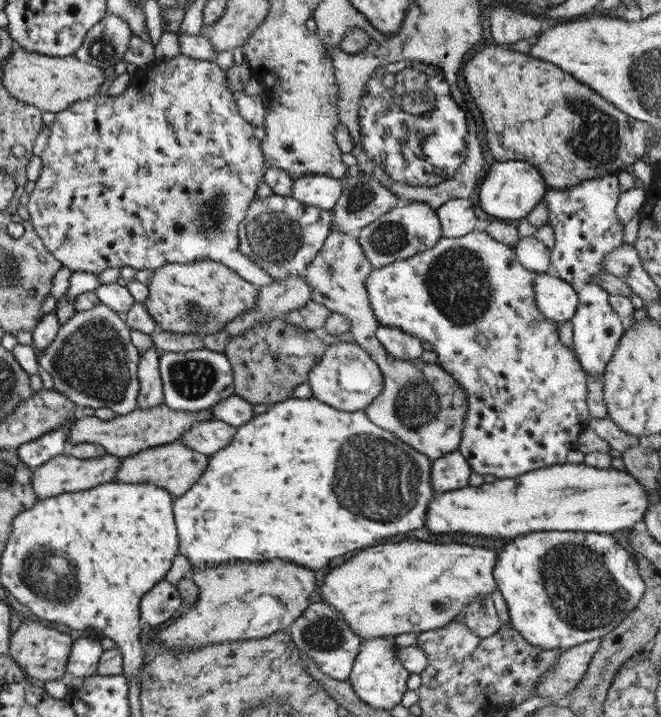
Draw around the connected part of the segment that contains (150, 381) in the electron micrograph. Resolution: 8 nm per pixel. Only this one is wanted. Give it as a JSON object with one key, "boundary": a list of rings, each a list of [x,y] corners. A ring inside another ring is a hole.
{"boundary":[[[157,349],[141,353],[137,366],[138,391],[136,408],[153,408],[163,403],[164,393],[158,371]]]}

